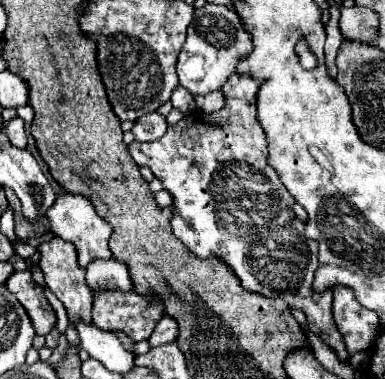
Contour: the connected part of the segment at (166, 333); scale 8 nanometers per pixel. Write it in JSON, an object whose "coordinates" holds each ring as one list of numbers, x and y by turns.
{"coordinates":[[168,314,158,322,158,326,154,328,152,336,148,338,150,346,164,346,164,344,170,344,174,342,178,336,178,324,176,320,172,320]]}

